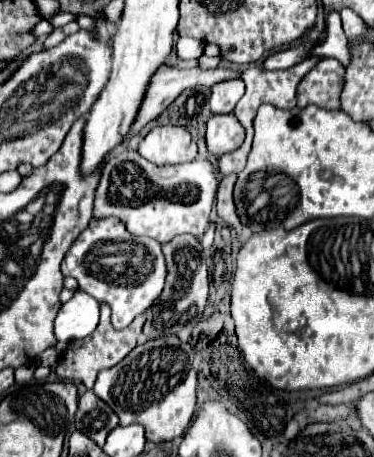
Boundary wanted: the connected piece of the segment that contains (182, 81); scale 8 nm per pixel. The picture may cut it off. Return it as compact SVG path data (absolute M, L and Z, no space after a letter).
M161 66L159 72L155 72L147 84L141 108L131 124L129 134L125 136L123 144L127 144L135 134L141 132L141 128L155 120L183 90L193 88L197 84L205 84L205 86L213 86L221 80L227 80L231 76L239 76L239 72L235 70L225 70L225 68L213 68L213 70L199 70L199 68L185 68L185 70L177 70L177 68L169 68L169 66Z

